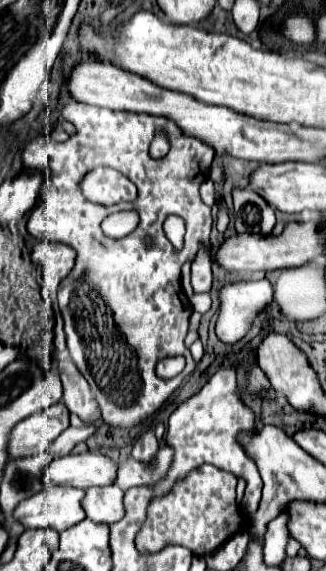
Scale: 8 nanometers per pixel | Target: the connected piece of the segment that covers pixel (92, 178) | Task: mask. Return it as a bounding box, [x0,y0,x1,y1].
[79,167,137,205]

